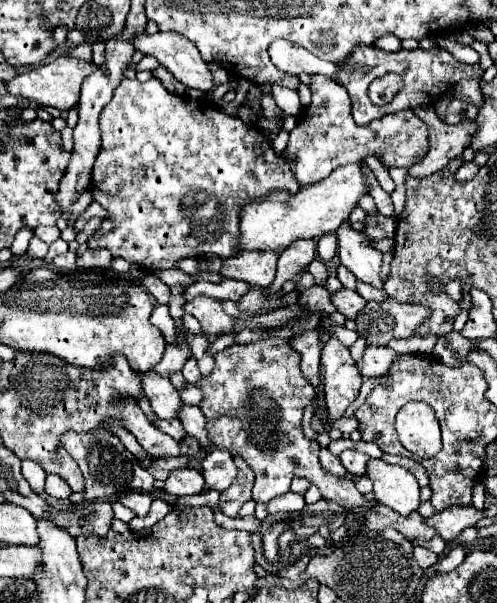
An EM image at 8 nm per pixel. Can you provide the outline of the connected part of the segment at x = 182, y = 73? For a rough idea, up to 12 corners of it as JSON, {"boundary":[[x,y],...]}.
{"boundary":[[141,33],[131,43],[183,85],[209,93],[207,63],[183,35]]}

